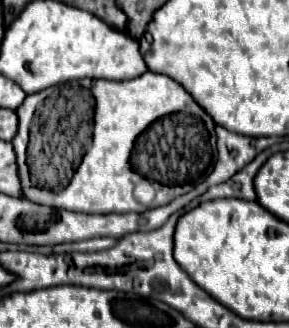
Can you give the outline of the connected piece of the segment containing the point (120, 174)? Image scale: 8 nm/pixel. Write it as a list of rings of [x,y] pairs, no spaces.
[[[145,72],[143,76],[129,82],[109,82],[93,80],[91,94],[95,98],[95,126],[93,126],[93,144],[83,156],[71,184],[63,192],[39,192],[39,188],[23,188],[23,198],[71,212],[83,214],[111,214],[111,212],[143,212],[149,206],[139,204],[133,198],[133,188],[141,180],[147,180],[155,186],[155,206],[171,202],[175,196],[181,196],[195,188],[215,164],[215,124],[203,112],[203,108],[171,78],[155,72]]]

